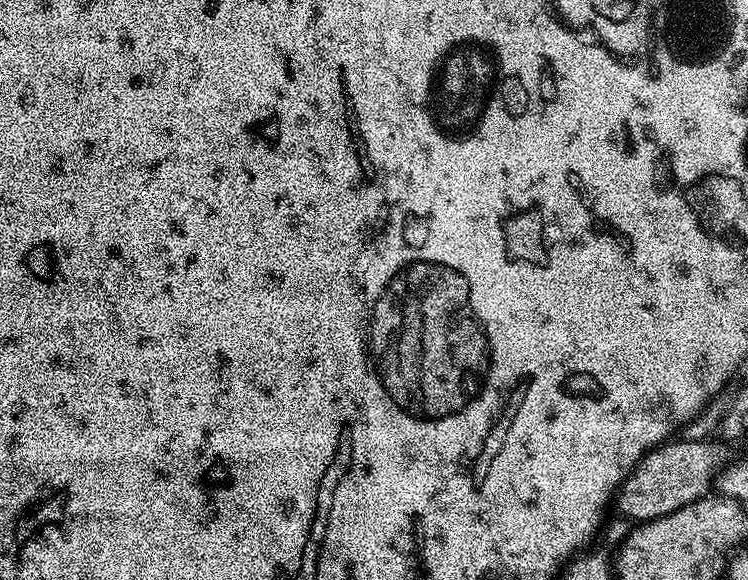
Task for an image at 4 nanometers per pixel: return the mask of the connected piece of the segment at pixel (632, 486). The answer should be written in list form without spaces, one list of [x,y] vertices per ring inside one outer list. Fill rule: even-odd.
[[[676,438],[647,452],[620,485],[614,497],[614,508],[618,510],[616,512],[633,522],[657,520],[709,495],[711,488],[708,487],[711,484],[713,487],[721,468],[730,460],[727,450],[723,448],[725,445],[715,442],[712,438],[698,441]]]

